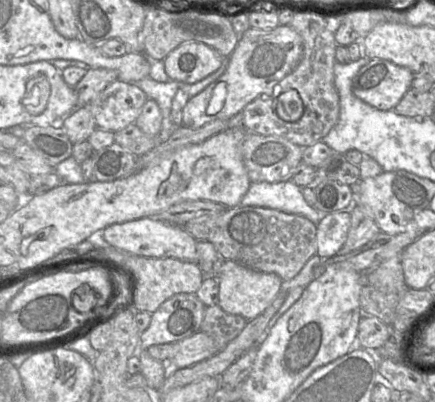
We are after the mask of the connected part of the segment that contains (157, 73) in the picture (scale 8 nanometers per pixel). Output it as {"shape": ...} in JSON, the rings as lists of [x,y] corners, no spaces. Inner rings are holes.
{"shape":[[[224,57],[218,70],[194,84],[188,84],[170,80],[165,72],[163,60],[151,60],[149,76],[134,83],[145,92],[148,99],[155,100],[160,108],[163,119],[161,130],[158,134],[159,142],[166,141],[178,128],[171,122],[170,117],[172,100],[176,93],[179,90],[183,90],[187,97],[187,104],[192,97],[204,90],[225,72],[228,62],[228,57]]]}

